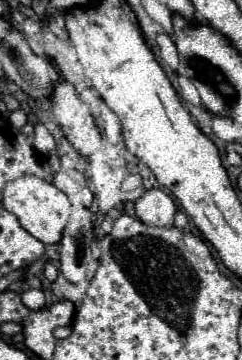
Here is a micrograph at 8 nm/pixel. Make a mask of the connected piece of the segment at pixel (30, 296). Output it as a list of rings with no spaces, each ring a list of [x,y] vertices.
[[[26,289],[22,293],[22,303],[28,307],[28,309],[42,309],[46,305],[44,301],[44,293],[40,289]]]

